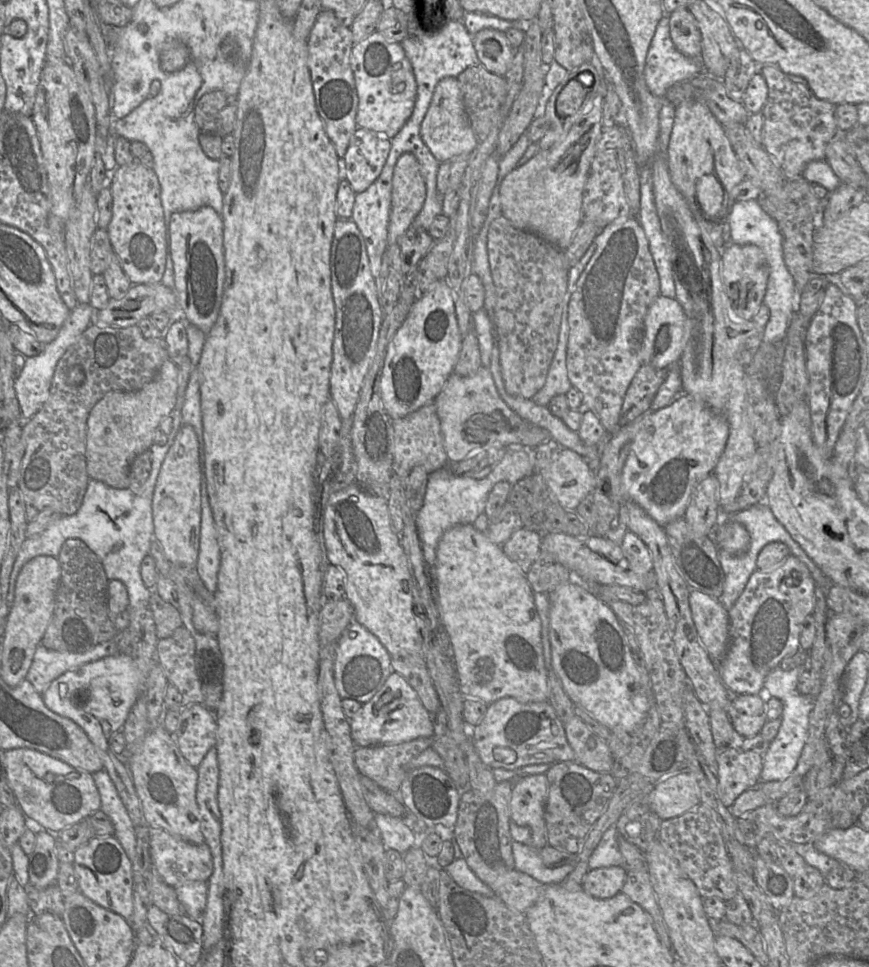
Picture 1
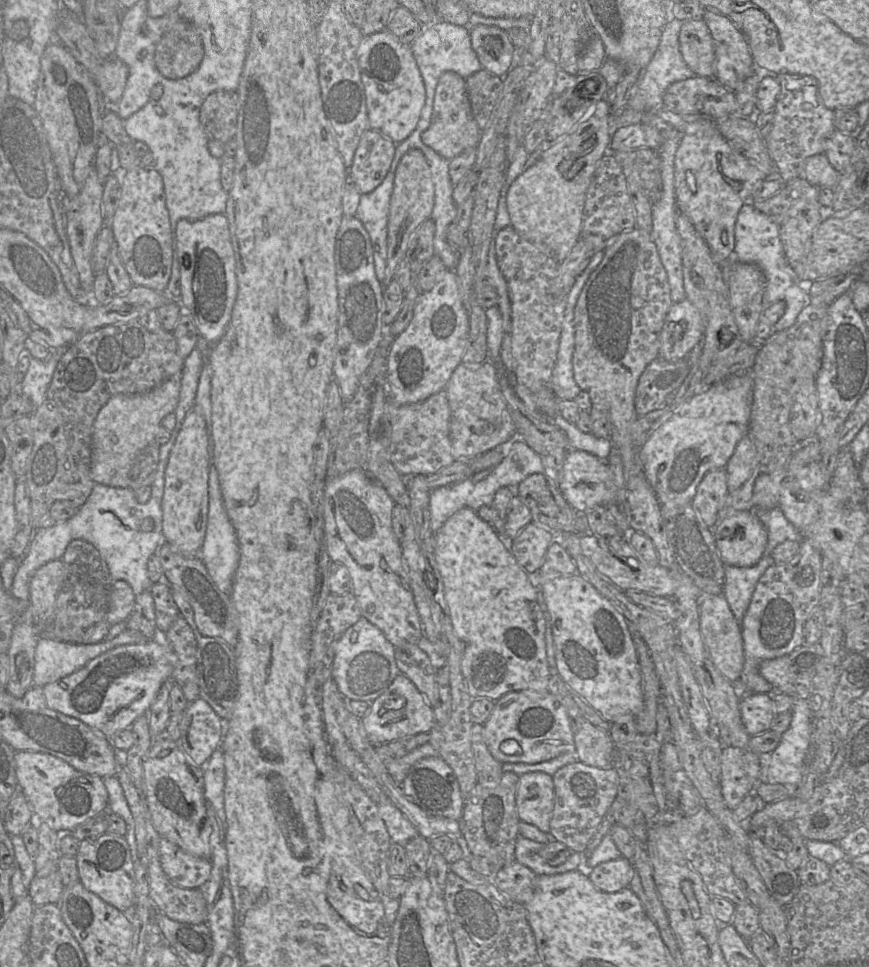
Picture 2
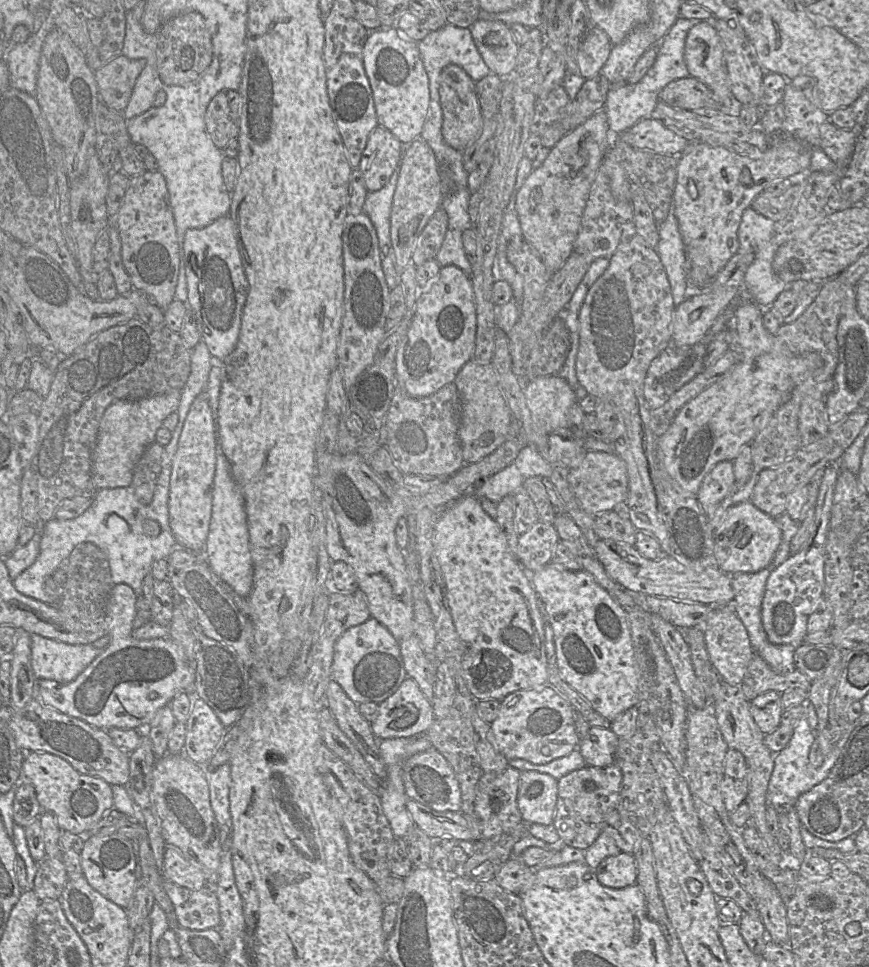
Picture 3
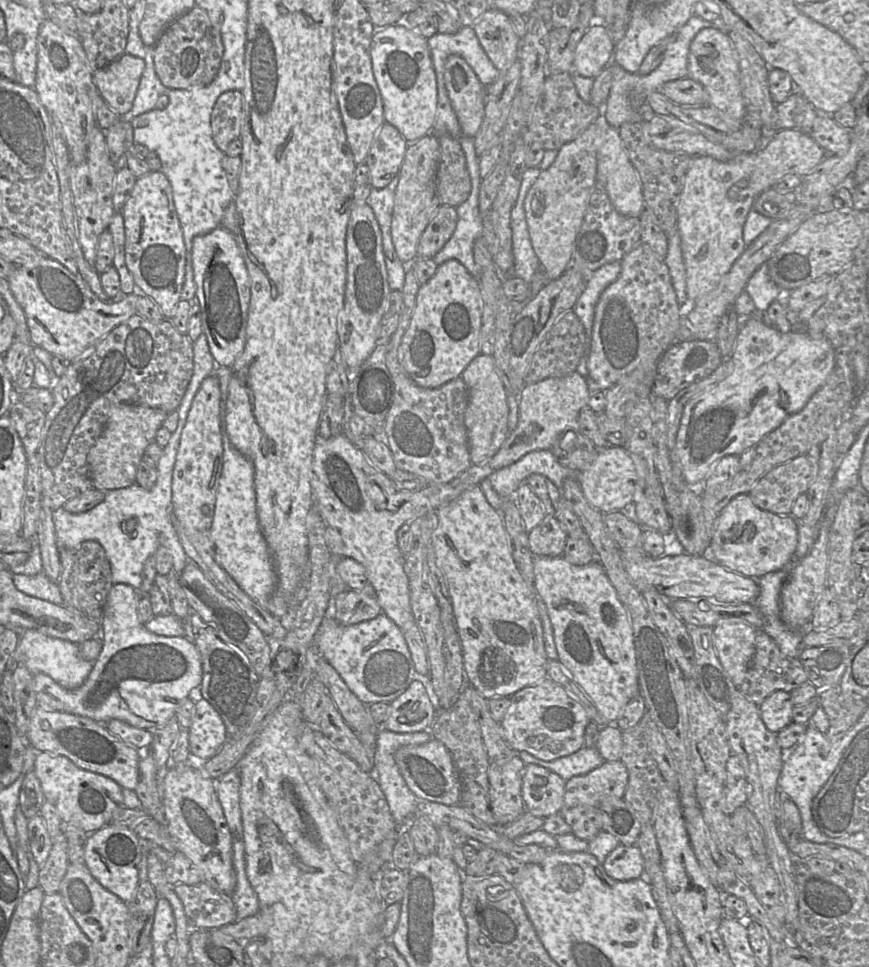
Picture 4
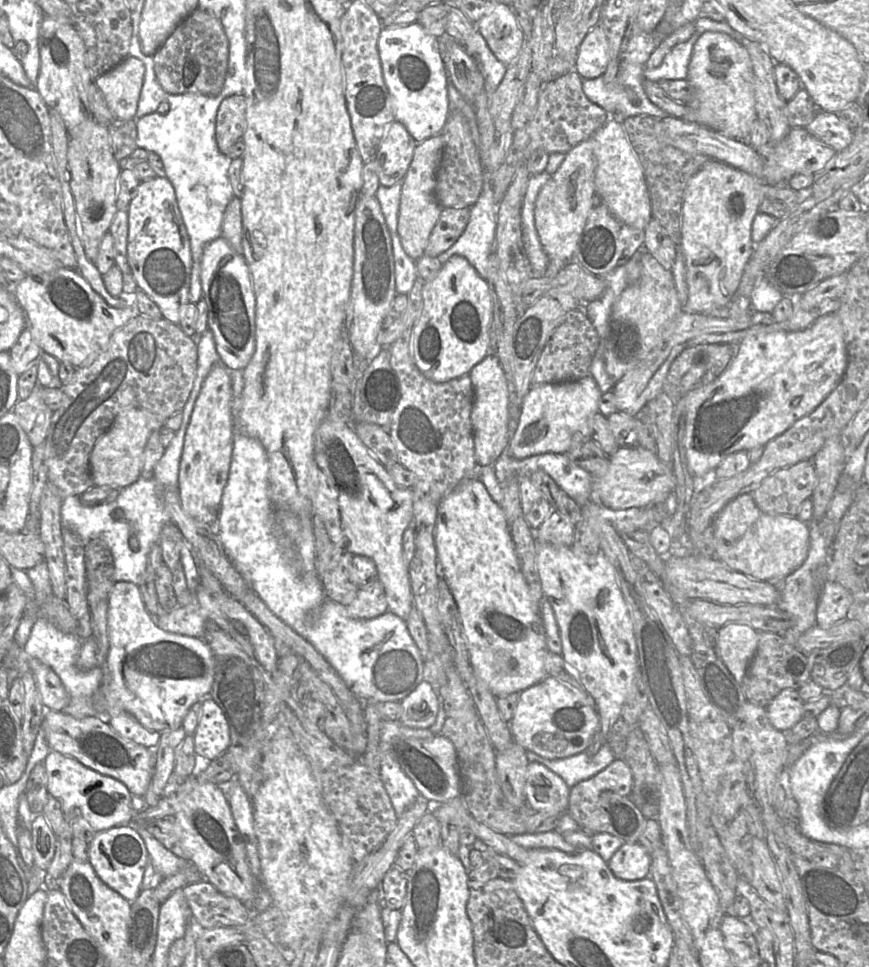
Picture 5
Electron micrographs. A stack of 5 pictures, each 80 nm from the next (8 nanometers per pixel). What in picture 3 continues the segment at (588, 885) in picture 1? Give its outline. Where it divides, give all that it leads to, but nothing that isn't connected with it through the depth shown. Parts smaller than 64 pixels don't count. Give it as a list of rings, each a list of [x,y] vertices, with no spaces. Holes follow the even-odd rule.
[[[621,851],[617,855],[605,858],[595,872],[603,886],[621,889],[633,885],[637,880],[635,856]]]

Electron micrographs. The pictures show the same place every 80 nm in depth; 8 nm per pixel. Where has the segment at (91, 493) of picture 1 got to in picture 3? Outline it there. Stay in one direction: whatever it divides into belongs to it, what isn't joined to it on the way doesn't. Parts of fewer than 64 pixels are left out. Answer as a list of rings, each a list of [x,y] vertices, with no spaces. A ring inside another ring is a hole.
[[[201,340],[193,349],[191,349],[190,374],[183,389],[181,390],[181,400],[176,411],[178,414],[178,423],[174,431],[171,432],[172,434],[169,443],[165,447],[163,447],[160,475],[157,480],[152,501],[147,505],[141,504],[137,500],[135,496],[135,490],[132,486],[101,489],[96,492],[91,506],[80,516],[70,520],[58,520],[54,517],[51,518],[44,525],[42,532],[38,534],[39,554],[35,562],[29,568],[23,571],[16,579],[13,580],[14,587],[18,592],[25,596],[47,603],[49,605],[58,605],[60,601],[58,595],[49,595],[46,591],[46,580],[51,577],[52,573],[61,566],[66,566],[67,574],[67,566],[70,554],[73,549],[80,543],[93,543],[105,553],[109,562],[112,581],[114,584],[124,583],[129,585],[134,591],[138,591],[142,587],[144,578],[149,573],[151,573],[151,566],[154,561],[159,559],[167,559],[172,552],[180,547],[173,535],[169,522],[168,501],[172,460],[177,451],[178,440],[182,432],[190,406],[194,399],[202,391],[205,390],[212,366],[222,366],[222,361],[213,357],[210,354],[205,342]],[[145,520],[153,520],[159,525],[160,530],[158,535],[150,536],[143,531],[143,523]]]

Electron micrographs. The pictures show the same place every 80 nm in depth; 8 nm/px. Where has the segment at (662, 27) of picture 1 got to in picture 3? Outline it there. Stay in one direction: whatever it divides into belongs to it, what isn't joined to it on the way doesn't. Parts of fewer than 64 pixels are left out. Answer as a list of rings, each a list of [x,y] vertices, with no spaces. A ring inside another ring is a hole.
[[[713,16],[708,20],[679,17],[657,46],[657,57],[645,76],[635,84],[621,84],[610,87],[604,110],[612,135],[619,135],[633,127],[642,119],[650,118],[659,101],[659,93],[670,82],[690,76],[684,59],[687,34],[695,24],[708,21],[712,25]]]

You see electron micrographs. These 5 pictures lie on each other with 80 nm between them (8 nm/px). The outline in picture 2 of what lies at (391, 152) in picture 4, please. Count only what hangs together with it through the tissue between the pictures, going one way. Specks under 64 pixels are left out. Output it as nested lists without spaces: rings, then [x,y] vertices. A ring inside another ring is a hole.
[[[374,129],[366,130],[356,148],[349,175],[359,191],[372,192],[386,177],[397,144]]]

